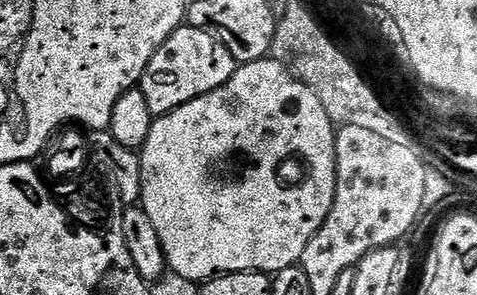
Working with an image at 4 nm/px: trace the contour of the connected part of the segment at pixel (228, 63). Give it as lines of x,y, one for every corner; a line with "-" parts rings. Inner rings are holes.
186,23
180,25
173,35
169,35
169,39
165,39
165,43
161,43
143,72
141,88
152,118
163,117
201,95
220,89
234,75
236,68
233,55
229,55
229,50
217,43
209,31
201,31

